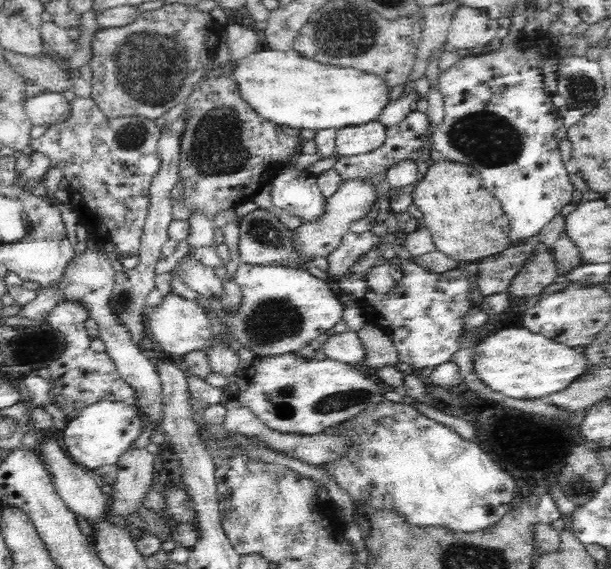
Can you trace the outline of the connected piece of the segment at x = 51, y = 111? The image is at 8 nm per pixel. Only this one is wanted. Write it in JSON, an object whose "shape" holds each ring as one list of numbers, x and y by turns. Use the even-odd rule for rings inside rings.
{"shape":[[45,91,26,98,24,111,33,126,51,126,70,115,70,106,63,92]]}

